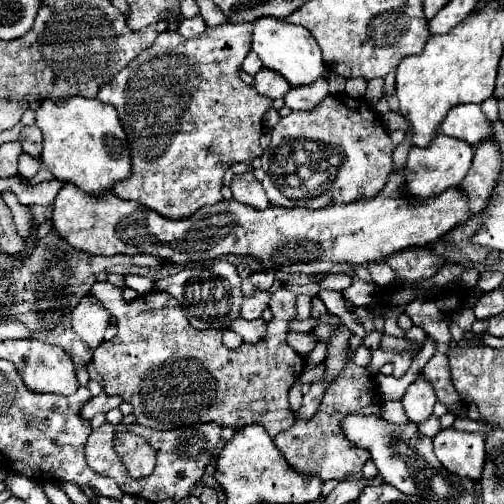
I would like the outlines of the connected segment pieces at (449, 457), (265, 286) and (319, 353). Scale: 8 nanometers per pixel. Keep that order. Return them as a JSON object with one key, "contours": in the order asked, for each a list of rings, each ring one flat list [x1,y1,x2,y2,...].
{"contours":[[[443,428,433,438,439,462,455,476,479,480,485,462,485,440,479,432]],[[271,270,251,272,251,274,249,274,249,280,251,280,251,284,253,284,257,290,269,290,269,288,273,286,273,282,275,282]],[[320,344,320,347,316,347,311,353,305,357,305,368,314,368,319,365,325,358,327,350,326,344]]]}

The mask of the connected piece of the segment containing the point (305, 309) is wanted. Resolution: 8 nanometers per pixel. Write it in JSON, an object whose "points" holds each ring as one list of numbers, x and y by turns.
{"points":[[297,296,297,320,299,322,309,318,309,304,311,304,311,296]]}

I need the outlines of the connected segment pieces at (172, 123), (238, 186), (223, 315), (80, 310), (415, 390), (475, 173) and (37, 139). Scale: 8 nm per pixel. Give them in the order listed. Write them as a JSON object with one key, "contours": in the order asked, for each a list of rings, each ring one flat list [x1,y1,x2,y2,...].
{"contours":[[[253,24,215,26,215,28,209,28,203,36,193,38,193,40,183,38,179,32,165,30,165,32,161,32,157,36,157,40,145,52,141,52,135,60,131,60,127,68,123,68,117,76,113,76,107,84,101,86,97,98,101,102,107,102,107,104,115,106,115,110,119,112,119,120,123,124,123,130,127,134,127,142,131,146,131,168,133,168,133,174,129,176,129,180,119,180,113,186,113,192,121,200,135,200,135,202,143,204,145,208,151,208,151,210,155,210,155,212,159,212,163,216,169,216,169,218,185,218,185,216,191,216,195,210,199,210,203,206,217,204,217,202,223,200,223,196,221,196,221,180,223,180,223,174,227,172,229,164,233,164,233,162,251,164,255,158,259,158,263,154,263,150,259,146,259,138,263,134,263,114,273,106,273,100,269,100,267,96,261,96,251,84,245,84,241,80,241,76,239,76,243,58,251,50,251,34,253,34]],[[245,172,245,174,237,174,231,182,231,192,233,192,233,198,237,202,243,202,243,204,249,204,257,210,263,210,269,206,269,200,265,196,265,190,261,186,261,182,253,176,253,172]],[[219,260,207,268,185,268,175,276,157,280,155,288,165,290,175,300,179,300,179,304,183,304,185,316,199,330,203,330,203,328,225,330,235,318,239,318,239,310,241,310,241,302,243,302,241,278,239,278,235,266,225,260]],[[85,296,79,300,79,304,73,308,73,330,81,336,83,342,87,342,89,348,97,348,103,342,103,332,109,326,111,314,107,308,95,298,95,296]],[[419,376,405,392,405,396,401,398,405,414,411,422,421,424,425,422,431,414,433,414,433,406,437,402,433,388,427,384,427,380,423,380,423,376]],[[481,144,481,148,475,148,473,166,465,180,459,184,469,194,471,214,477,214,487,206,499,172,501,172,499,148,493,148,493,144]],[[25,126,21,130,21,136,19,136,19,142,23,146,23,152,25,154,31,154,31,156,39,156,41,152,41,130,37,126]]]}

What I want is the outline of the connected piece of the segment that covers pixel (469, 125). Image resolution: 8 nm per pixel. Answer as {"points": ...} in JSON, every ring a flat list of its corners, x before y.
{"points":[[457,104,457,108,451,108,449,116,441,122,441,134,461,138,473,146,485,138,495,138,495,132,479,104]]}

